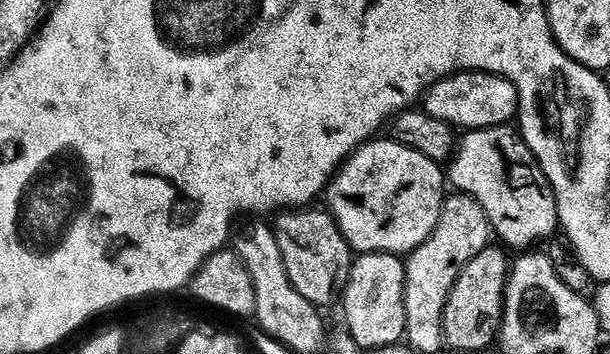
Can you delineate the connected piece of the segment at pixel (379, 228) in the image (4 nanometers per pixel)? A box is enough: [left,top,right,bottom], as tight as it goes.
[331,138,446,256]

